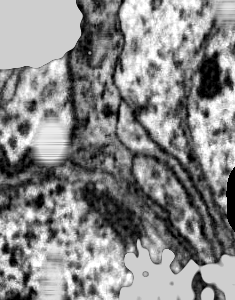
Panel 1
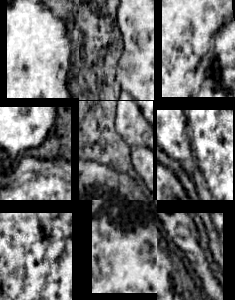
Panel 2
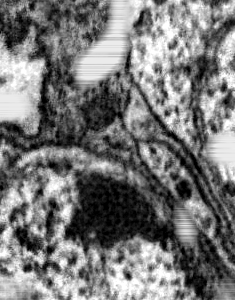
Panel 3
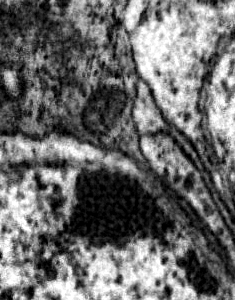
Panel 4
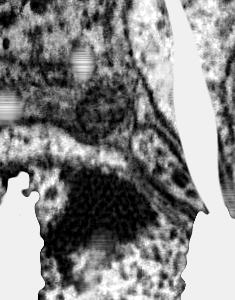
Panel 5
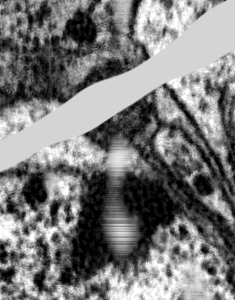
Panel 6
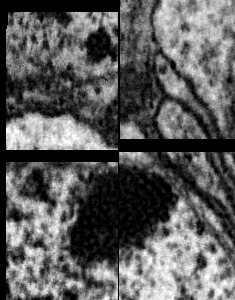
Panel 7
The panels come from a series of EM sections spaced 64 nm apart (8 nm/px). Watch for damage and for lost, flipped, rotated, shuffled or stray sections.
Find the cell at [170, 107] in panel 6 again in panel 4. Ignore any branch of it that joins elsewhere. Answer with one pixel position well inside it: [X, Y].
[149, 119]

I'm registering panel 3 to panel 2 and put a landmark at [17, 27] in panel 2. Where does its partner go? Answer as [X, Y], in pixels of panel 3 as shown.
[10, 29]

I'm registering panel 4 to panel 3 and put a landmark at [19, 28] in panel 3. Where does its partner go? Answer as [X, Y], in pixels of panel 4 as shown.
[19, 28]

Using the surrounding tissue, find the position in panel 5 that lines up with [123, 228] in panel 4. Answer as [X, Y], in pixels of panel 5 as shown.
[112, 231]

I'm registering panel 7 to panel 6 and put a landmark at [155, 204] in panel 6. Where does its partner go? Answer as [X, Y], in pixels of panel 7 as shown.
[152, 199]

